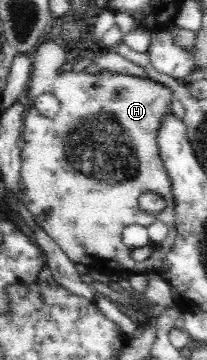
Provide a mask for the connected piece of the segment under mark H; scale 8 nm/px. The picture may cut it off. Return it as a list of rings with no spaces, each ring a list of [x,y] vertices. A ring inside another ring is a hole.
[[[44,42],[33,52],[30,78],[24,93],[26,108],[22,120],[24,126],[21,127],[21,136],[25,142],[21,150],[21,181],[24,184],[22,202],[33,214],[36,222],[45,214],[45,217],[40,219],[40,227],[86,274],[105,279],[113,278],[120,270],[129,271],[131,274],[146,274],[154,265],[160,264],[177,239],[171,182],[159,155],[157,143],[162,117],[170,111],[172,91],[166,85],[150,78],[111,71],[98,71],[95,74],[82,71],[62,72],[60,64],[56,64],[56,54],[58,58],[64,58],[58,52],[64,48],[52,44],[54,42]],[[44,92],[54,94],[59,100],[59,111],[52,119],[34,108],[35,98]],[[144,192],[161,195],[166,201],[165,208],[156,215],[142,212],[138,198]],[[156,220],[160,220],[168,228],[160,248],[154,250],[141,263],[132,262],[130,249],[122,242],[122,230],[133,224],[148,228]]]

